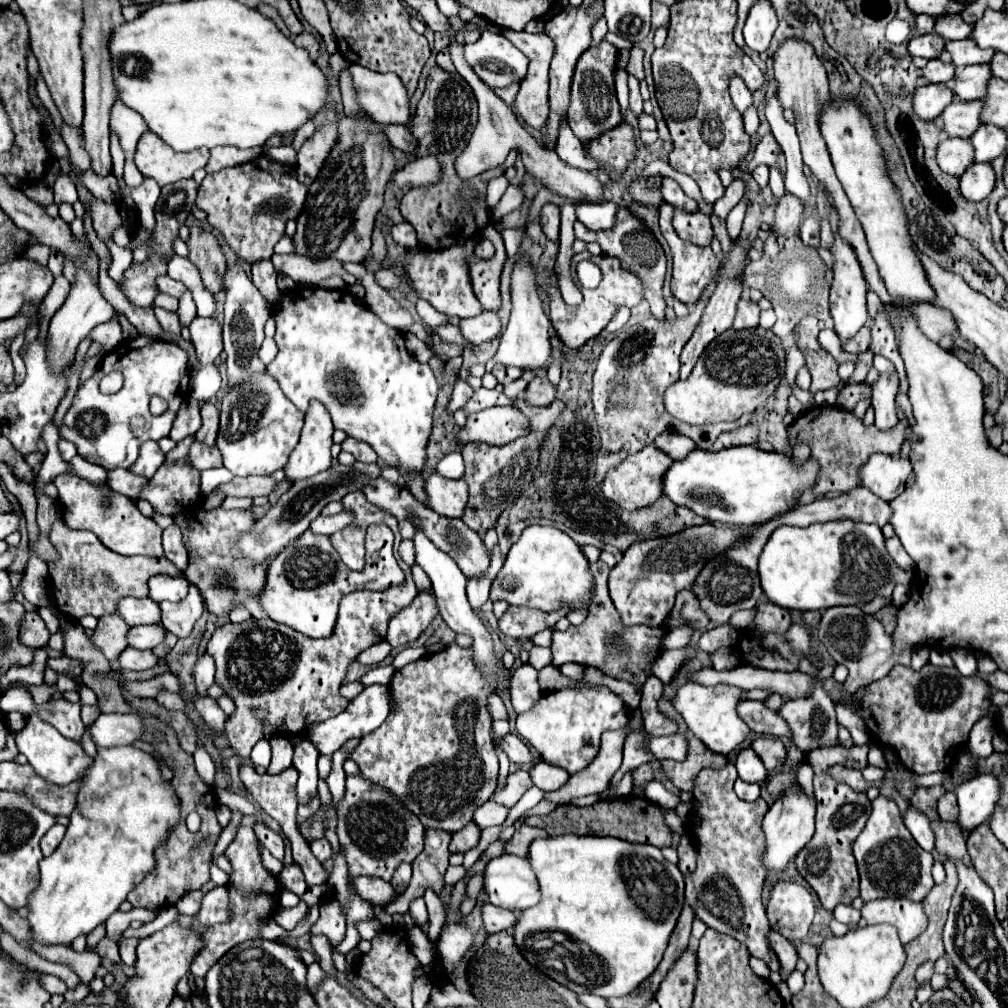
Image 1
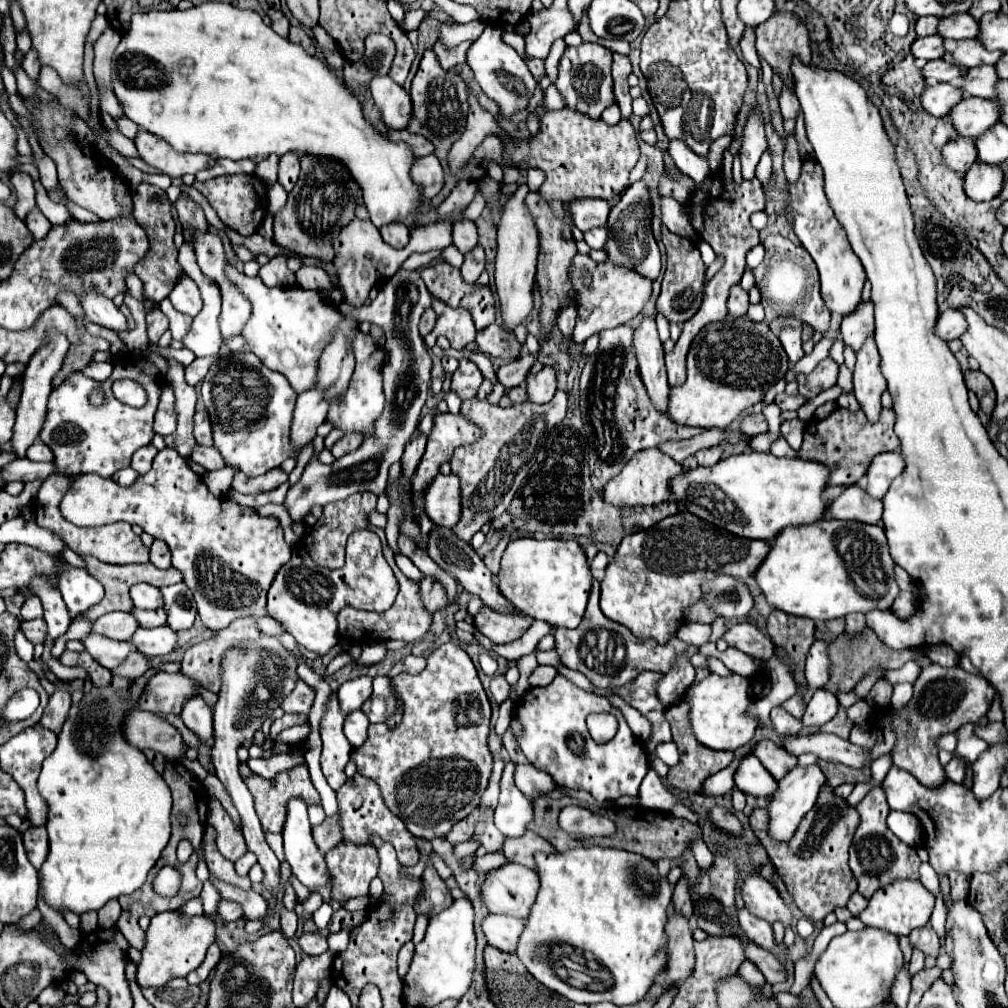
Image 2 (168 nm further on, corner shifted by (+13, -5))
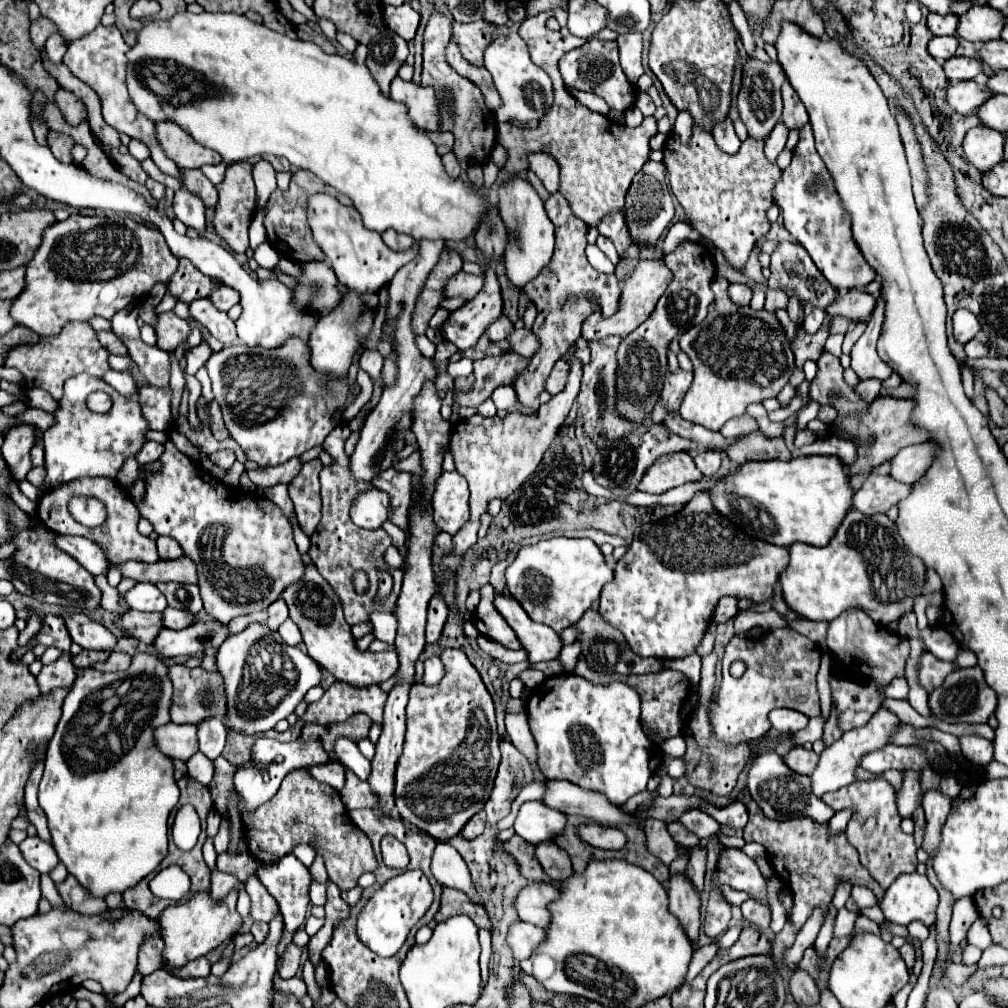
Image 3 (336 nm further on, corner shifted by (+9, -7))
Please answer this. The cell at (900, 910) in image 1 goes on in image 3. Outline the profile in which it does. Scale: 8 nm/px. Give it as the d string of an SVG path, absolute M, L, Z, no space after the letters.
M919 873L899 875L879 901L879 909L883 911L885 919L895 925L909 925L911 921L919 919L931 927L937 919L937 905L937 889L925 875Z

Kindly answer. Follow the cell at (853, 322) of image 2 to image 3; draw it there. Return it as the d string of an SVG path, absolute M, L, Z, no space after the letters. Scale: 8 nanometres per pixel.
M849 291L843 293L835 299L835 303L827 309L829 315L839 315L839 317L847 317L853 323L861 323L867 321L871 317L871 311L875 309L875 297L871 297L865 291Z

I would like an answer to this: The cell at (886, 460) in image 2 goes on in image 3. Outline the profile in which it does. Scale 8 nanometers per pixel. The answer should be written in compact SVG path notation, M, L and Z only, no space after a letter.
M931 443L905 447L889 461L889 475L899 483L915 483L917 479L923 477L931 461L933 461Z

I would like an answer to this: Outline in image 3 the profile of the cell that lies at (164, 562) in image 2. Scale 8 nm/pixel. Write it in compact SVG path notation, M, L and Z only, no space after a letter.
M159 537L159 539L157 539L157 551L159 551L159 557L161 557L163 561L183 557L183 551L181 551L179 543L177 543L175 539L171 539L171 537Z

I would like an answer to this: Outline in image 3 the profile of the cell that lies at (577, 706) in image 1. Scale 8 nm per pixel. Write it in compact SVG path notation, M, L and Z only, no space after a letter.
M561 673L549 677L527 699L529 727L537 745L537 765L547 779L565 779L585 791L597 791L609 799L609 803L623 805L629 797L647 789L647 781L655 771L649 765L655 743L647 739L639 719L639 695L627 683L613 681L609 685L593 685L579 675Z

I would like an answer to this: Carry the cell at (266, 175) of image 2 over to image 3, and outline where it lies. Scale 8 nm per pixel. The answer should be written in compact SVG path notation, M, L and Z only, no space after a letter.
M261 159L259 163L253 165L253 179L255 179L255 187L257 187L257 209L261 209L269 195L277 189L275 183L275 169L271 167L269 161Z

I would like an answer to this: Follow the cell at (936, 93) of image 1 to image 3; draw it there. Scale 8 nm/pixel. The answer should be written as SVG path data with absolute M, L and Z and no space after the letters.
M953 81L947 87L947 105L961 115L975 113L987 97L991 97L987 87L977 85L975 81Z

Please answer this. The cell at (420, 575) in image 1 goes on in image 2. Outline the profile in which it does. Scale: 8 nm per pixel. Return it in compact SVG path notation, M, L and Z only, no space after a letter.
M397 553L395 555L395 563L397 563L397 567L409 577L409 579L413 579L413 581L421 581L421 577L423 577L423 573L411 563L411 559L409 557L405 557L405 555L401 555L401 553Z

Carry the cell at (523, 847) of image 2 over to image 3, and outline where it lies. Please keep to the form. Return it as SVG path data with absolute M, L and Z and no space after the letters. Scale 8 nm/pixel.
M543 841L535 845L535 857L539 859L543 871L553 879L553 881L563 881L567 875L571 875L571 861L569 855L557 847L553 841Z

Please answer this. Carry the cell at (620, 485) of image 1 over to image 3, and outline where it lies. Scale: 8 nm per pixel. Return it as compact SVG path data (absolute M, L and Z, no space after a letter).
M671 453L659 457L643 475L639 491L661 495L673 487L679 487L689 481L699 481L703 475L695 467L695 461L689 453Z

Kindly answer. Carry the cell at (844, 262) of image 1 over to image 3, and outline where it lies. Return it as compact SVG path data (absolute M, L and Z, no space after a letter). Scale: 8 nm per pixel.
M809 125L801 127L801 137L793 151L793 161L787 169L783 169L783 175L777 181L773 193L775 203L779 205L785 219L785 229L807 249L817 269L837 291L843 293L849 289L863 289L875 279L875 271L855 247L849 215L841 207L833 179L815 151L813 131Z

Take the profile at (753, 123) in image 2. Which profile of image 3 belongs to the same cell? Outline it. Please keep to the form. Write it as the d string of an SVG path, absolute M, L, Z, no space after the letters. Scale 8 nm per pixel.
M749 59L743 65L743 85L737 97L737 107L741 113L741 121L745 123L751 139L767 139L773 127L781 119L781 83L785 81L785 73L779 63L763 63L757 59Z

